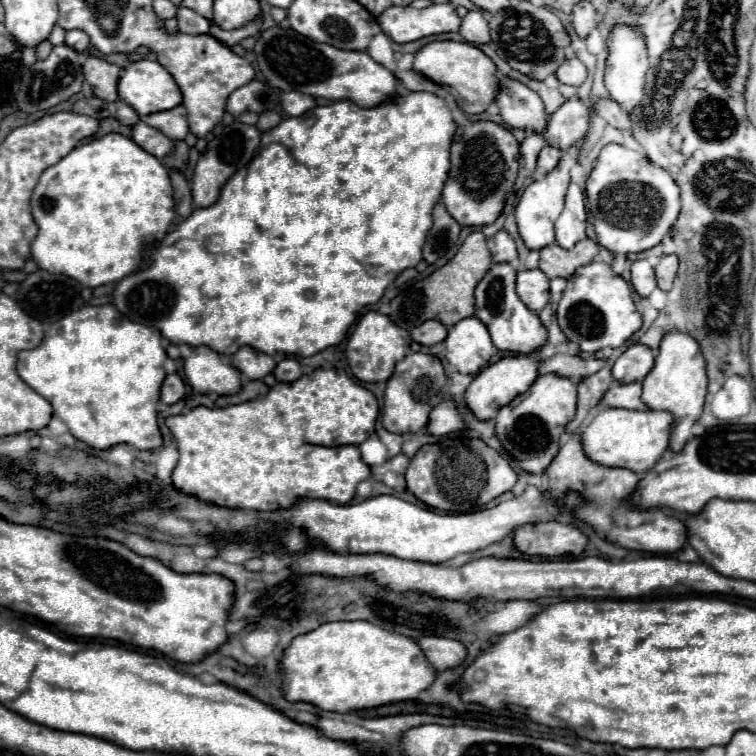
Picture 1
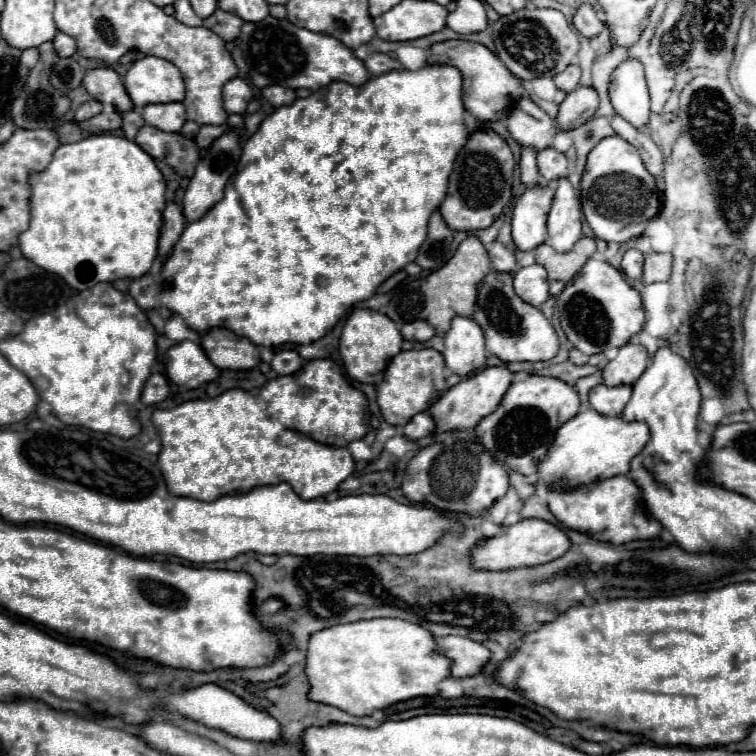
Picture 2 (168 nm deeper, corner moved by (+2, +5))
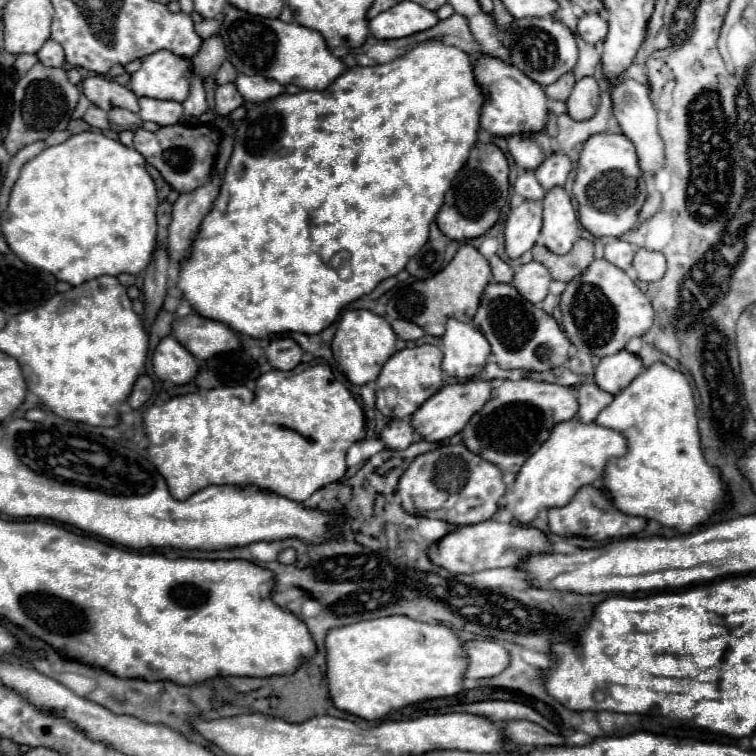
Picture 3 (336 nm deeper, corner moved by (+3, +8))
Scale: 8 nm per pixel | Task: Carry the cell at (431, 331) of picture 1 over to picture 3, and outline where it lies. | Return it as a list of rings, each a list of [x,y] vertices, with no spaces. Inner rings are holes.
[[[394,320],[392,322],[392,328],[394,328],[394,332],[398,334],[398,338],[402,338],[402,340],[410,340],[410,342],[414,342],[414,340],[418,340],[418,338],[422,338],[424,336],[424,330],[418,326],[418,324],[414,324],[414,322],[408,322],[408,320]]]

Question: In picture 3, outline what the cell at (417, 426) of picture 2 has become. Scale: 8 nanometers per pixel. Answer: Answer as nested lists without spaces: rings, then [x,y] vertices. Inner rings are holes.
[[[390,420],[380,438],[390,450],[404,450],[414,442],[414,434],[416,430],[412,428],[410,420]]]

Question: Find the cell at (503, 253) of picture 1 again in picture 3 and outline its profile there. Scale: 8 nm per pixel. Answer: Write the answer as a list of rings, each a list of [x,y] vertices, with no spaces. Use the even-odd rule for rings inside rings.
[[[492,256],[490,258],[490,268],[492,268],[492,276],[496,282],[512,282],[512,276],[514,276],[514,270],[510,264],[506,264],[500,256]]]

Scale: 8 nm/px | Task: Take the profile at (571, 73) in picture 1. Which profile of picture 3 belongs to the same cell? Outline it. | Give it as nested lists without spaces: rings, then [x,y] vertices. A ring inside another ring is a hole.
[[[568,72],[568,74],[560,76],[560,80],[556,80],[554,84],[546,86],[546,96],[556,98],[556,100],[568,100],[568,96],[570,96],[570,92],[574,88],[574,82],[576,82],[574,74]]]

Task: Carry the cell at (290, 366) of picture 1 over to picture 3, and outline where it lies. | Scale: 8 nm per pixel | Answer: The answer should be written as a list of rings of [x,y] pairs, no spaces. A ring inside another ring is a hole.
[[[278,338],[272,340],[270,346],[266,348],[268,362],[276,370],[294,370],[302,362],[302,348],[290,340],[290,338]]]

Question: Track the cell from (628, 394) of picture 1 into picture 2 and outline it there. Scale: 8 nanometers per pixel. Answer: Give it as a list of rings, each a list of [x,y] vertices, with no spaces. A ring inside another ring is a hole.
[[[597,385],[589,391],[589,405],[607,417],[617,417],[625,403],[631,399],[631,387],[619,385],[619,387],[605,387]]]

